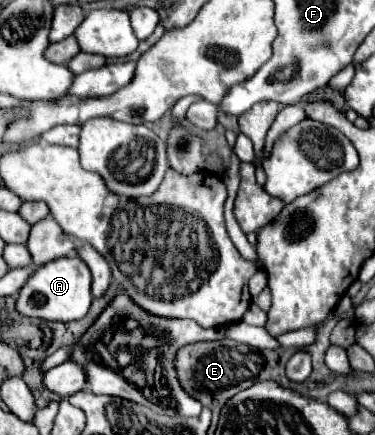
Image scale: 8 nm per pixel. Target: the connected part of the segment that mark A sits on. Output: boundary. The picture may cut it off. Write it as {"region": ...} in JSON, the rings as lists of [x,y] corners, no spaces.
{"region":[[[58,258],[44,266],[38,266],[30,280],[22,286],[22,292],[16,300],[16,312],[28,318],[54,320],[54,322],[72,322],[80,320],[92,302],[90,294],[90,270],[80,258]]]}

